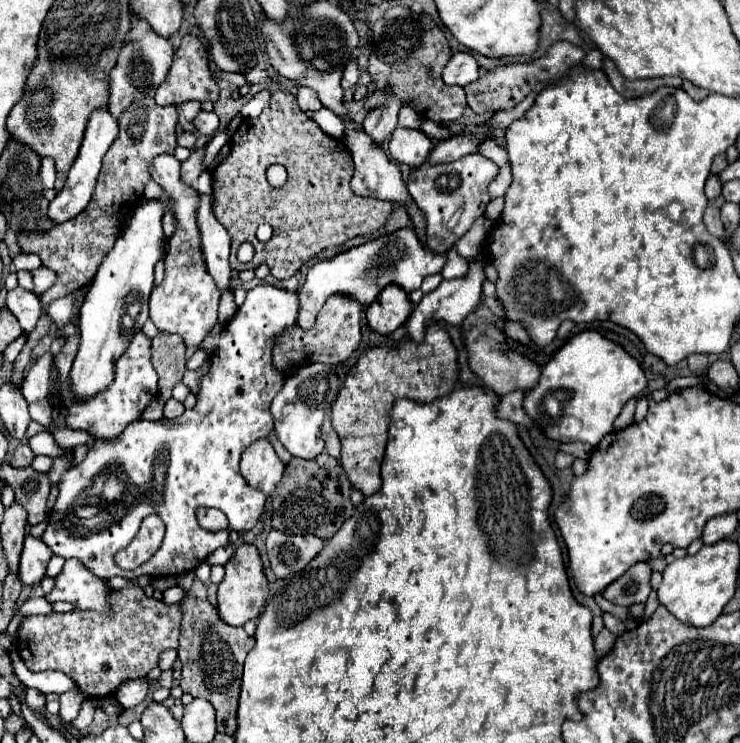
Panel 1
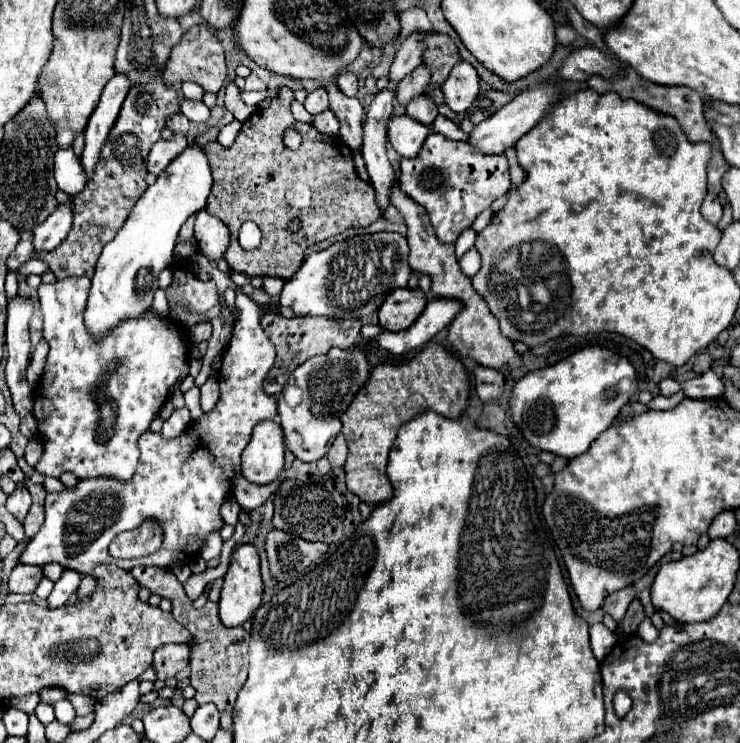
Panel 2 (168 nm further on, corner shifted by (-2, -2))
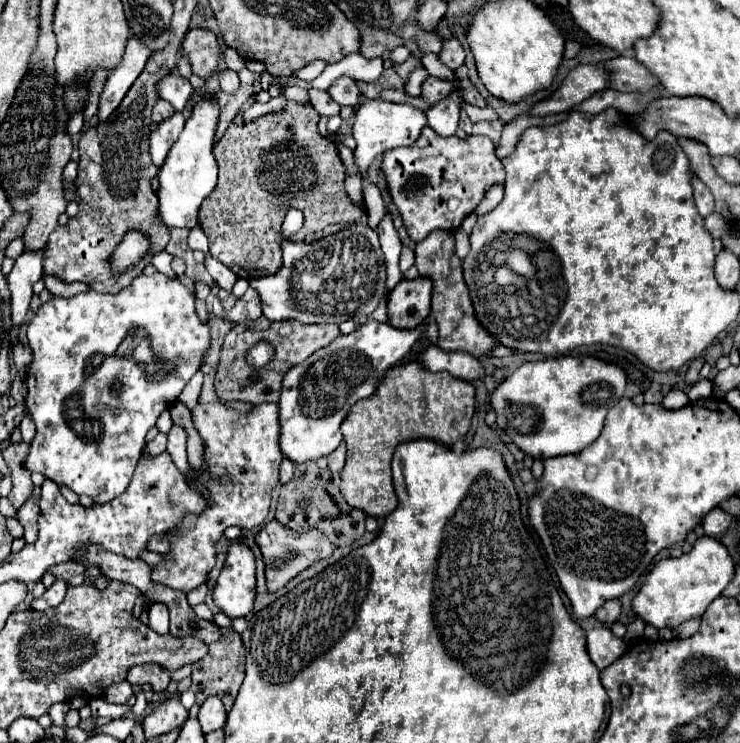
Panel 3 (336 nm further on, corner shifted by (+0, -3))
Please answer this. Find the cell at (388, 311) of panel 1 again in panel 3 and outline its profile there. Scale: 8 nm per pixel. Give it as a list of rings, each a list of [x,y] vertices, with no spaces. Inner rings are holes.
[[[417,277],[413,281],[399,281],[389,293],[389,323],[397,329],[415,329],[425,323],[431,313],[431,279]]]

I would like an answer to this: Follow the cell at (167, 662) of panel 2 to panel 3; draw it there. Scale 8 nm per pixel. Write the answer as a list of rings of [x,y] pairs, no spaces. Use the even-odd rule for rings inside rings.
[[[139,665],[131,667],[131,673],[127,673],[127,681],[131,685],[149,685],[155,693],[161,693],[167,689],[171,675],[159,665]]]

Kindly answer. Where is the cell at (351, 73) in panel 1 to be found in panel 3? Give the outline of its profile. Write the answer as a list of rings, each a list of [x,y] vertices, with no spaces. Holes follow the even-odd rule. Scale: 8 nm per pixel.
[[[339,77],[339,79],[335,79],[329,85],[327,93],[339,105],[351,105],[351,107],[359,105],[359,89],[357,89],[357,83],[351,77]]]

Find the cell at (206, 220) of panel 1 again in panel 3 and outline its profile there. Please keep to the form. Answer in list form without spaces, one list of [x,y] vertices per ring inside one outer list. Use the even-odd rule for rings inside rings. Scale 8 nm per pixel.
[[[201,227],[191,229],[191,233],[189,233],[189,247],[191,247],[191,249],[197,249],[197,251],[203,251],[203,253],[209,251],[209,249],[207,249],[207,235],[203,233]]]

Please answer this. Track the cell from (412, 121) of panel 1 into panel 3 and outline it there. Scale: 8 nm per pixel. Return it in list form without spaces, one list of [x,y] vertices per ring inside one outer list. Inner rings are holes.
[[[427,77],[427,81],[423,83],[423,99],[429,103],[437,103],[441,99],[445,99],[447,95],[451,95],[451,91],[455,91],[457,81],[447,81],[447,79],[439,79],[439,77]]]

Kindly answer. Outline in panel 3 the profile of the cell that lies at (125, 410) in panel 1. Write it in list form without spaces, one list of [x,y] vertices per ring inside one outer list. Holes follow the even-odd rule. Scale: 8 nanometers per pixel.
[[[155,273],[151,277],[135,277],[131,285],[117,295],[85,291],[71,299],[53,297],[49,303],[43,303],[27,323],[27,339],[33,361],[27,369],[25,405],[37,425],[37,433],[31,441],[25,467],[43,473],[57,485],[69,487],[77,495],[89,495],[97,505],[103,505],[127,489],[147,431],[155,427],[159,415],[177,401],[183,387],[201,369],[211,349],[211,327],[201,319],[197,321],[195,293],[191,289],[177,277]],[[127,337],[131,337],[131,343],[125,341]],[[143,339],[151,343],[157,357],[155,365],[143,365],[133,357],[133,351]]]

